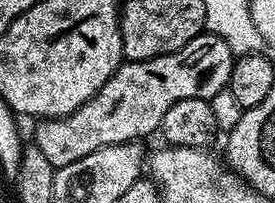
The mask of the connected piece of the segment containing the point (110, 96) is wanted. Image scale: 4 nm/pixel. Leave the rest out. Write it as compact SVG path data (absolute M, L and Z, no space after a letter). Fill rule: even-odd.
M204 31L198 33L185 47L181 47L172 53L166 53L160 57L154 57L148 61L124 60L118 71L112 75L77 111L73 111L64 117L52 117L38 122L35 129L33 143L44 153L45 159L56 169L65 167L69 163L77 163L77 159L85 159L85 155L93 155L101 147L120 145L126 141L138 142L139 137L147 137L151 132L158 130L163 124L166 112L175 103L183 99L201 99L210 101L217 91L228 88L231 83L231 72L235 66L236 54L224 38L215 33Z

